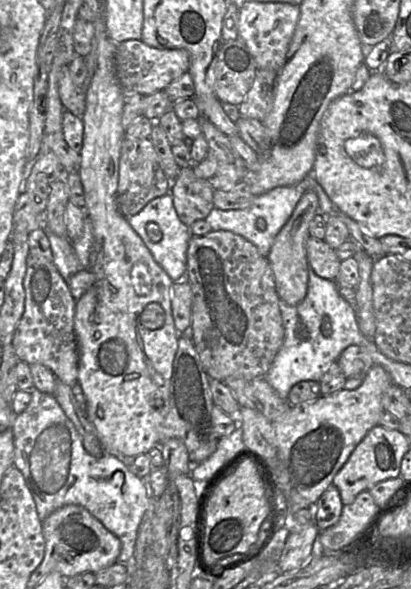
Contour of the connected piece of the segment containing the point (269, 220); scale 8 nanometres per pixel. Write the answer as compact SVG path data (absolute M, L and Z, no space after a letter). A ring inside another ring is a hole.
M306 176L302 181L291 186L280 186L256 196L252 204L246 209L220 210L213 208L206 217L212 231L231 231L250 241L258 252L267 258L276 236L291 217L302 195L312 190L318 195L318 213L323 215L331 212L335 214L335 205L325 193L321 185L311 176Z

